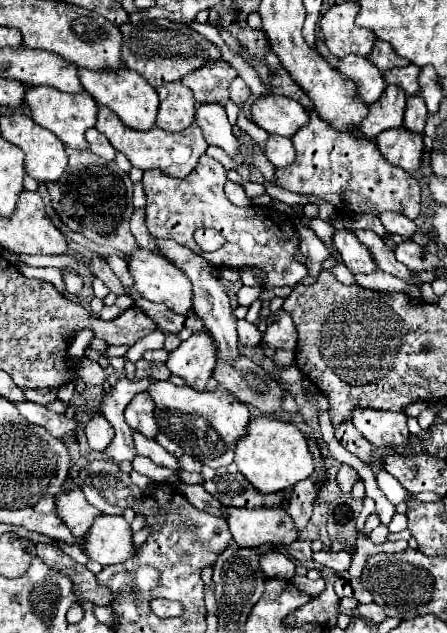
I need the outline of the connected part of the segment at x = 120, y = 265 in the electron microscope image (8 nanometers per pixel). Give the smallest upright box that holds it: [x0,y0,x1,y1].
[107,256,133,288]

